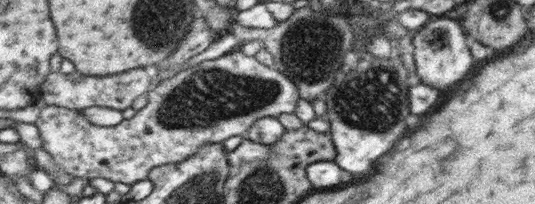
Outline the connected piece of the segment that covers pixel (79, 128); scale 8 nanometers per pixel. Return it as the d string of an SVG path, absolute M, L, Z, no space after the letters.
M233 50L215 59L181 69L174 76L161 80L147 93L145 106L116 126L101 127L89 121L80 110L49 105L42 109L35 125L43 138L42 149L51 155L54 163L65 173L73 178L103 178L130 186L149 178L149 172L157 167L181 164L205 143L220 143L233 135L243 136L257 119L293 114L297 99L300 99L297 87L283 73L273 66L259 63L254 56Z

